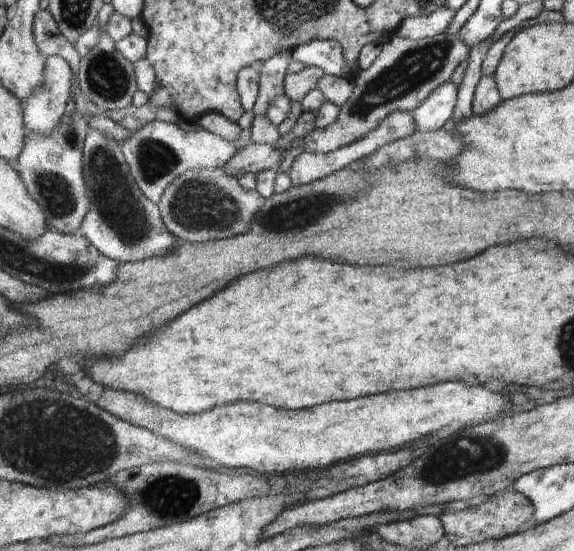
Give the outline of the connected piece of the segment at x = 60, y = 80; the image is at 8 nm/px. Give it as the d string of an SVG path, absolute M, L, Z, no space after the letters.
M60 56L46 58L44 83L24 101L23 121L27 134L50 135L62 121L70 99L72 73L66 59Z

